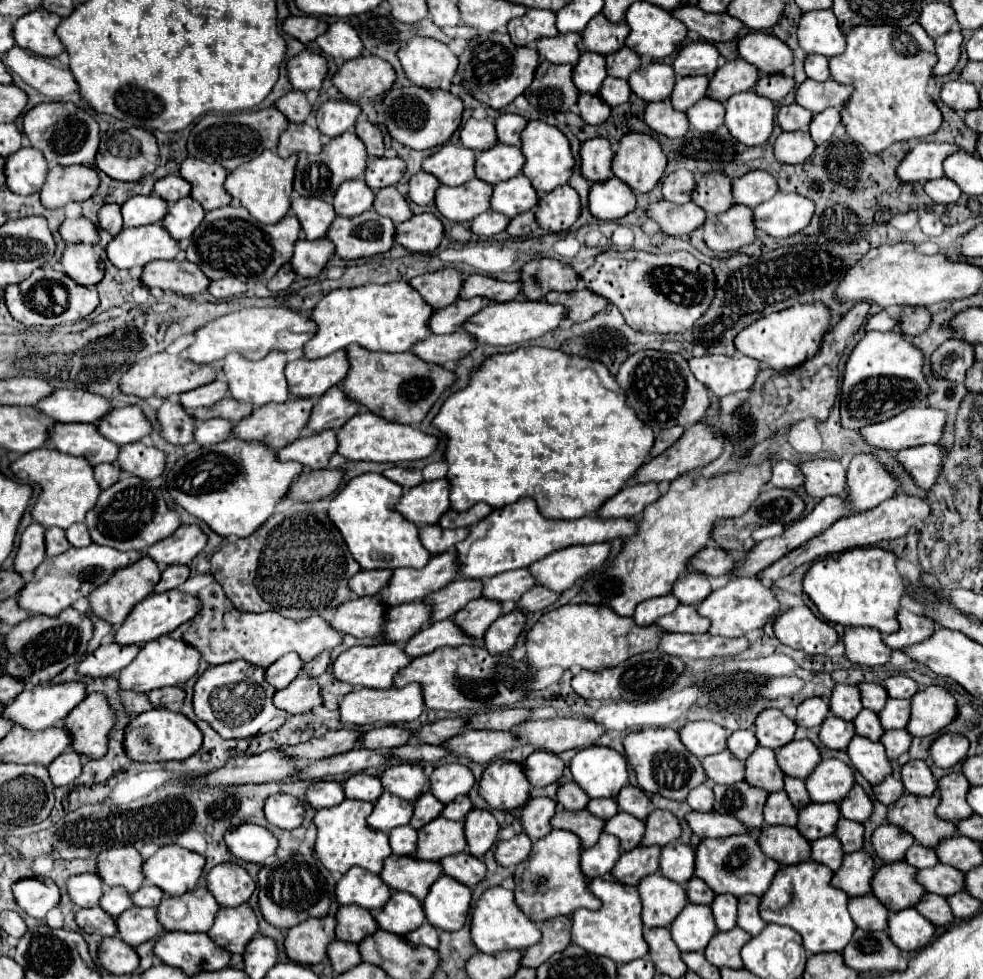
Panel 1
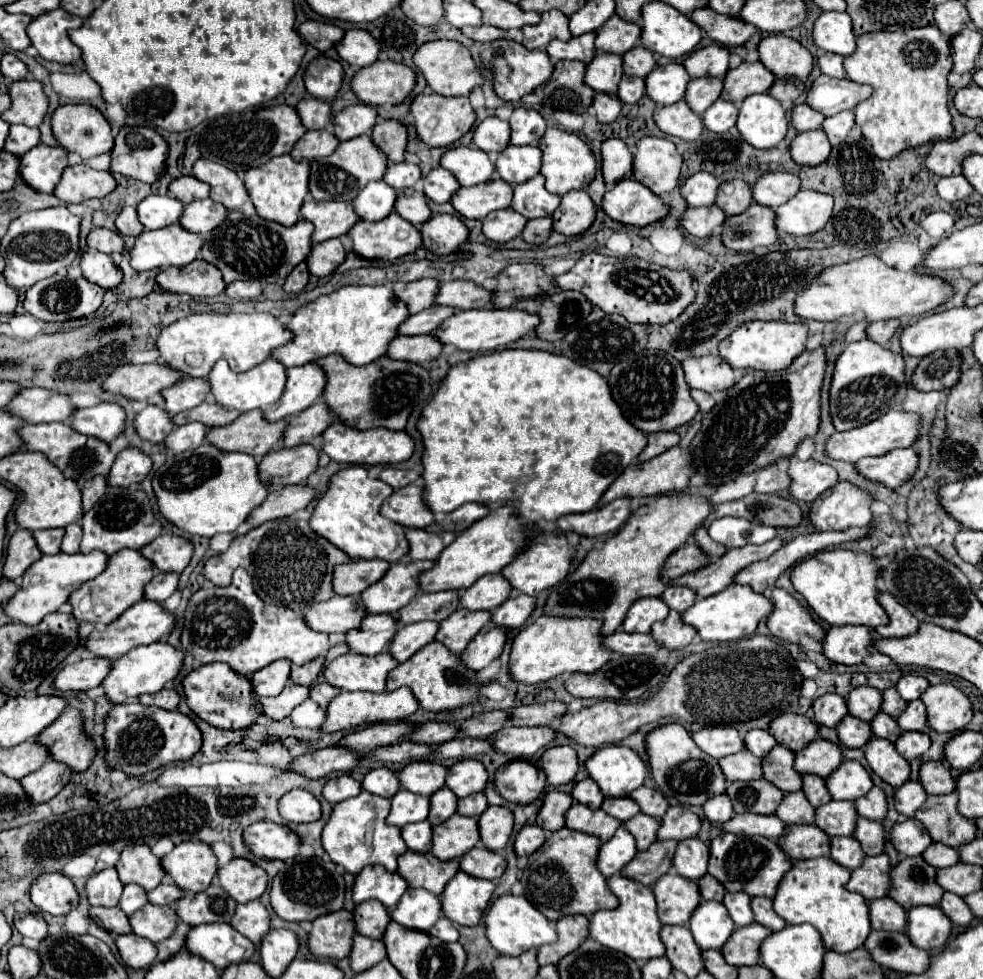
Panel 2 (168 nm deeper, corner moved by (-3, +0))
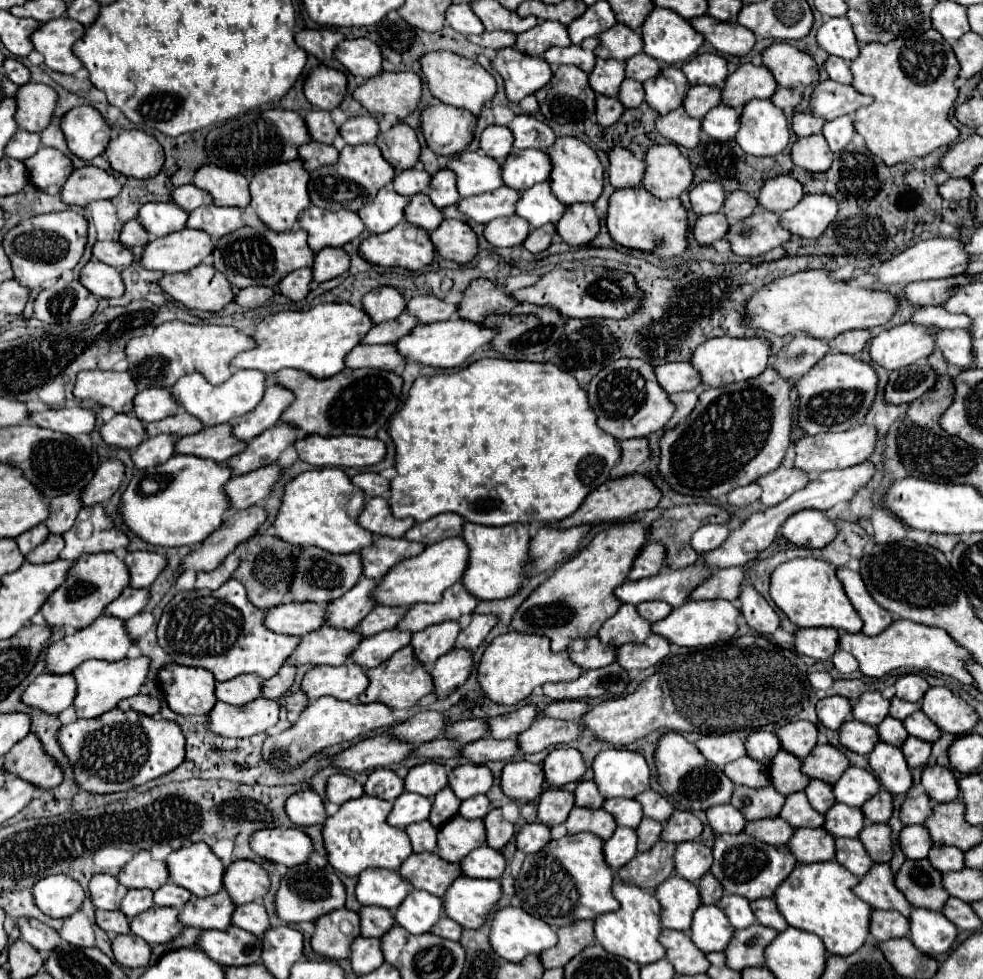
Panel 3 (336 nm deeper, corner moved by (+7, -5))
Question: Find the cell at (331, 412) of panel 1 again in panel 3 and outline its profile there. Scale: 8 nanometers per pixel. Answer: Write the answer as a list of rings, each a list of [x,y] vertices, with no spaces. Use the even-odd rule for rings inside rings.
[[[277,423],[265,433],[257,435],[243,453],[231,457],[227,465],[233,469],[233,475],[243,475],[253,469],[259,469],[263,465],[271,465],[279,459],[279,455],[291,447],[297,441],[297,429],[291,429],[291,425]]]

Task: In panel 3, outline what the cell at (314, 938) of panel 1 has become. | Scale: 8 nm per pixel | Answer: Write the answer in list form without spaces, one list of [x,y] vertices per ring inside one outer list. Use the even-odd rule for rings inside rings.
[[[337,909],[315,921],[311,947],[327,959],[347,959],[349,945],[359,935],[359,915],[347,909]]]

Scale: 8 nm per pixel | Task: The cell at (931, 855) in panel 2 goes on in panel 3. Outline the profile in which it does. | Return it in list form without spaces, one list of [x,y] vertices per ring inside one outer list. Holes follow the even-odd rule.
[[[933,845],[927,859],[931,861],[931,865],[941,873],[949,873],[949,871],[959,871],[965,867],[963,863],[963,851],[959,851],[957,847],[947,847],[947,845]]]

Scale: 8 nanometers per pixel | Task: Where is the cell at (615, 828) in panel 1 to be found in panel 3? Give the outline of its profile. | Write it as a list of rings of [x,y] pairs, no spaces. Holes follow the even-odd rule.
[[[643,819],[643,821],[639,823],[639,827],[635,829],[635,831],[637,831],[637,837],[639,837],[637,851],[647,851],[647,849],[651,849],[651,847],[659,841],[661,829],[663,829],[663,825],[661,825],[659,821]]]

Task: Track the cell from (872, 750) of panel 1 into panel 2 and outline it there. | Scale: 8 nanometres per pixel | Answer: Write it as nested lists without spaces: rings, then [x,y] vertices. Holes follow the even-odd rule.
[[[873,736],[873,740],[869,740],[869,746],[865,746],[865,758],[867,758],[871,770],[883,782],[899,788],[901,784],[905,784],[909,780],[911,766],[897,752],[897,748],[895,748],[893,742],[889,742],[885,738]]]

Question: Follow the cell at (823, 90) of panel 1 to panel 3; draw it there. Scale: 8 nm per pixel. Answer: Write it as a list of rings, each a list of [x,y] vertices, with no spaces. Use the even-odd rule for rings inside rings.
[[[831,79],[817,83],[811,93],[811,111],[825,121],[837,119],[841,115],[851,115],[859,107],[869,105],[873,97],[857,93],[851,85],[841,85]]]

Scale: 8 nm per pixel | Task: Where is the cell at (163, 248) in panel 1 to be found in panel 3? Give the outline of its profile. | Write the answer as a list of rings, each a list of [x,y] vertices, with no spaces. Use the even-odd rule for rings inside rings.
[[[181,229],[167,237],[149,241],[139,263],[151,271],[179,273],[197,267],[213,251],[213,241],[197,229]]]

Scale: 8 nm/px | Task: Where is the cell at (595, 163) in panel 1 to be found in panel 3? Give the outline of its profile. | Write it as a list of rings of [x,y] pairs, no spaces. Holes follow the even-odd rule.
[[[615,147],[607,153],[609,157],[609,183],[615,189],[623,187],[639,187],[645,163],[637,159],[631,151],[623,147]]]

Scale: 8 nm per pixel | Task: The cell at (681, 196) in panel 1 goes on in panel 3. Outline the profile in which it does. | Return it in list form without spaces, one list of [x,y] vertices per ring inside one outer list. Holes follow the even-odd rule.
[[[699,183],[689,191],[689,199],[697,215],[709,215],[723,207],[725,191],[719,183]]]

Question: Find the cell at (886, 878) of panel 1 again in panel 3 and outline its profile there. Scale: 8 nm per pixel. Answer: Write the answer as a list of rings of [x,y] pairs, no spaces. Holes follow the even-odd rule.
[[[907,859],[895,873],[895,887],[913,907],[941,911],[947,893],[941,885],[941,873],[927,859]]]

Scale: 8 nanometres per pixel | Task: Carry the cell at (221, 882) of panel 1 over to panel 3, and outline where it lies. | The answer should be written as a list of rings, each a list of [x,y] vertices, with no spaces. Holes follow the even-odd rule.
[[[233,861],[223,875],[223,887],[235,905],[243,905],[261,899],[269,889],[267,871],[255,861]]]

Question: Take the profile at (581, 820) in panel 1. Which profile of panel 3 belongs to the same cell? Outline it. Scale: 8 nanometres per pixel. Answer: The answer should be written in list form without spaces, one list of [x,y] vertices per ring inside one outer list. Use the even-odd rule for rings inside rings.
[[[573,807],[567,821],[565,821],[567,833],[575,835],[581,831],[591,831],[593,835],[597,835],[599,839],[607,841],[607,837],[611,837],[611,833],[617,829],[615,819],[605,813],[603,809],[583,809],[583,807]]]

